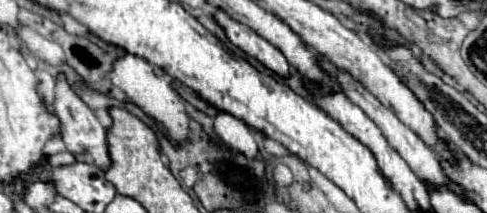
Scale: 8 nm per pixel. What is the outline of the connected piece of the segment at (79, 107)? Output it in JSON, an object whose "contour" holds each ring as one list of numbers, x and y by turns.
{"contour":[[64,76,58,78,56,82,56,116,60,120,60,134,64,138,64,144,68,148,68,152,78,160,78,162,86,162,92,166,98,166,100,170,108,170,112,160,110,160,110,152,108,152,108,140,106,140,106,128,98,122,98,118,94,116,94,112,78,98,78,94,68,86,68,82,64,80]]}

